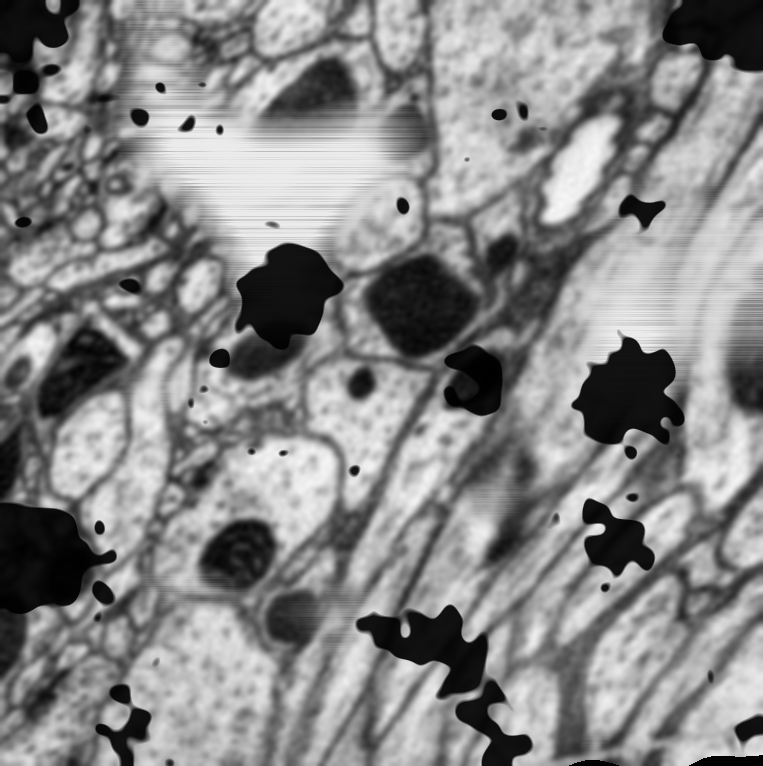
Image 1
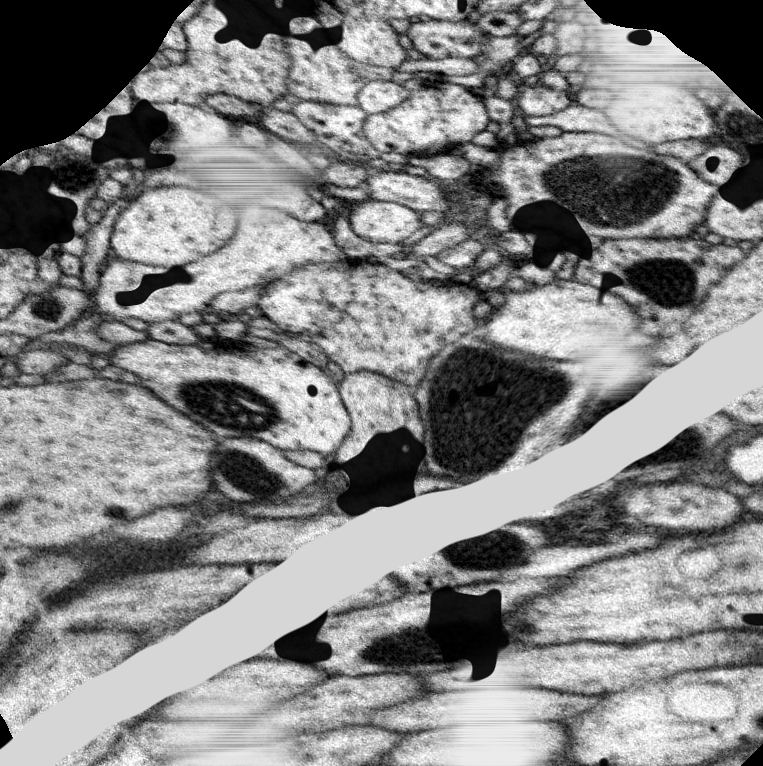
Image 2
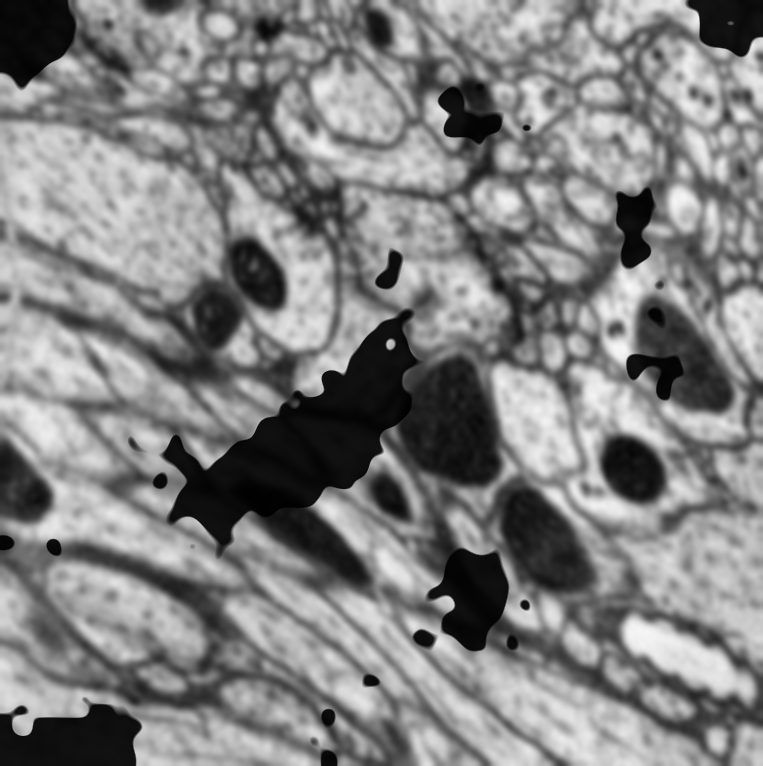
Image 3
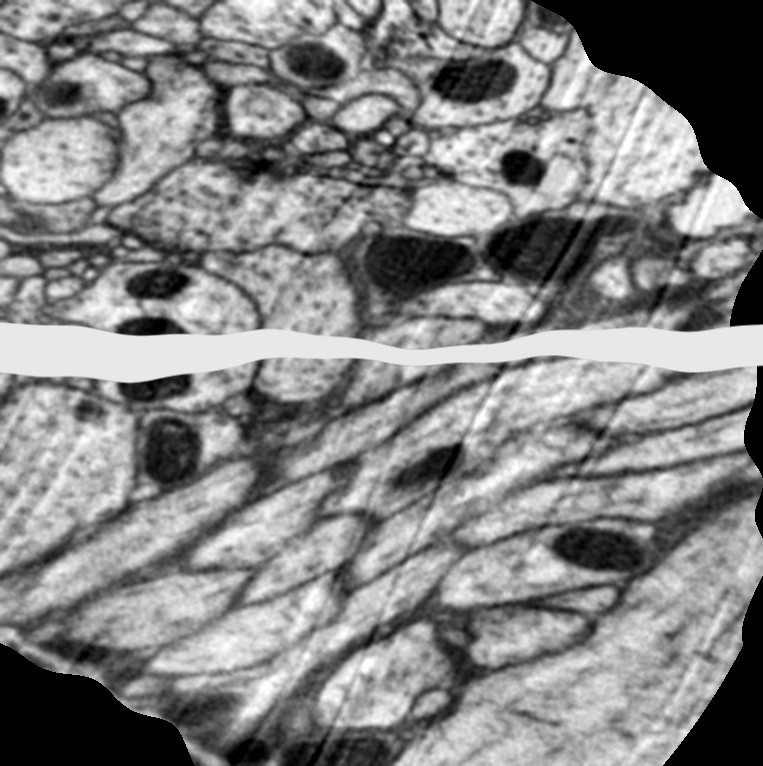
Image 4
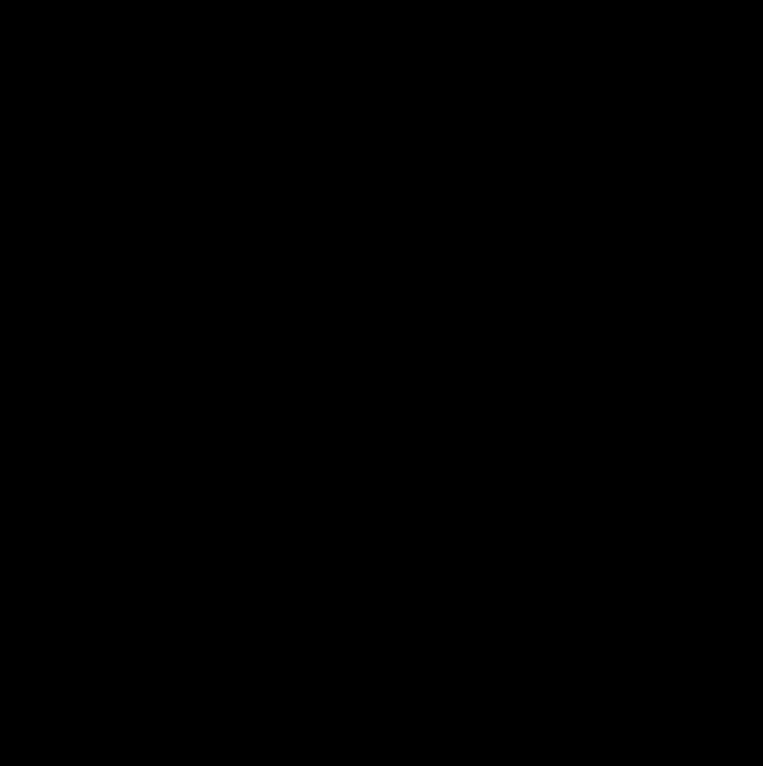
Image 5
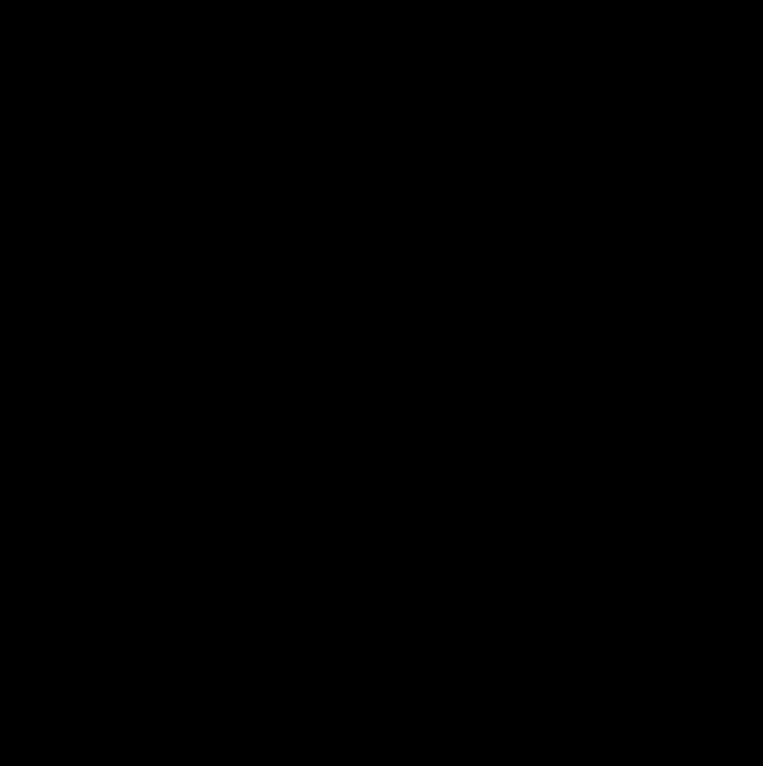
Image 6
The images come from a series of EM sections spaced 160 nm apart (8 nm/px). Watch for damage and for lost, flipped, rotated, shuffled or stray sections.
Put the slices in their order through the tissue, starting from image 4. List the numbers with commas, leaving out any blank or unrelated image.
4, 3, 2, 1

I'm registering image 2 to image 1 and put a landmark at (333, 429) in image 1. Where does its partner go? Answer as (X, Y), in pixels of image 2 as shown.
(349, 423)

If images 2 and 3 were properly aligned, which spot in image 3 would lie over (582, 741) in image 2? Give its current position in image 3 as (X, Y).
(333, 676)

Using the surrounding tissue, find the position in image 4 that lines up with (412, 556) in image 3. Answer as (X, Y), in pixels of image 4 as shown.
(465, 391)

